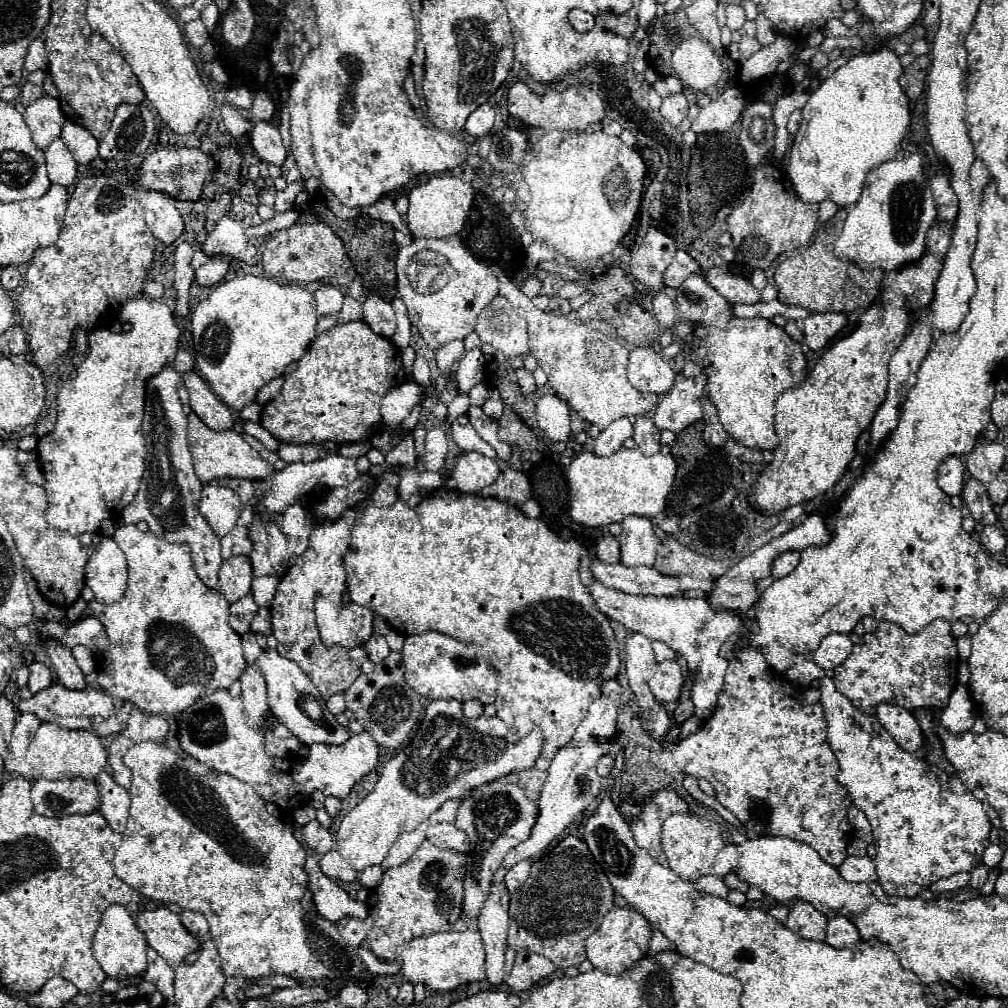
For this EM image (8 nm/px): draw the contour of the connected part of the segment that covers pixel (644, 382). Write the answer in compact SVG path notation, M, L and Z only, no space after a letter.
M637 347L629 353L627 379L637 391L663 395L671 389L675 373L661 353L651 347Z

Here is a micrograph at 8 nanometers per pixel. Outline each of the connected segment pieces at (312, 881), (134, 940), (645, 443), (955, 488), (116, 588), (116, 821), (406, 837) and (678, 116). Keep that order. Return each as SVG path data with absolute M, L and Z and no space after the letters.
M307 859L305 869L309 875L309 891L313 893L313 903L319 915L329 921L341 921L349 915L363 915L363 919L367 919L369 907L357 899L351 899L331 877L327 877L319 869L317 859Z
M113 903L111 907L107 907L103 911L99 929L97 929L95 939L93 939L93 951L95 951L95 959L99 961L101 969L109 977L123 981L125 977L145 973L145 969L147 969L147 949L149 949L149 945L145 941L143 931L139 931L139 927L135 927L135 921L131 919L129 911L123 905Z
M641 415L635 419L635 425L633 425L633 439L635 443L639 445L639 449L645 453L645 455L655 455L659 451L659 429L655 427L653 419L649 415Z
M947 457L937 471L937 483L947 495L961 495L963 491L963 473L965 467L957 457Z
M101 537L97 551L85 565L85 581L99 603L115 603L127 583L127 559L113 537Z
M105 771L97 777L99 791L101 791L101 807L99 813L107 819L107 825L115 833L125 831L125 823L129 817L129 791L119 787Z
M427 819L423 825L419 825L415 831L409 831L409 833L403 833L395 843L393 847L389 849L385 861L381 863L383 869L393 869L393 867L399 867L401 863L405 863L407 859L411 859L411 855L419 849L419 845L425 841L425 829L431 821Z
M675 93L663 99L661 105L661 115L671 123L671 125L679 125L687 113L687 97L683 93Z

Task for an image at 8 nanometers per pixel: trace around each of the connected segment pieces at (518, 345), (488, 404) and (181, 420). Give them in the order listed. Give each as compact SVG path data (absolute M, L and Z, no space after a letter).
M495 297L479 315L475 333L505 357L527 355L527 323L511 309L505 297Z
M488 398L482 406L484 413L493 419L498 420L502 416L504 404L501 400Z
M163 367L163 371L147 379L145 421L143 421L143 435L147 443L145 475L137 497L123 511L123 523L135 525L143 519L157 537L169 543L189 545L193 557L193 569L197 571L199 579L207 587L217 589L217 571L221 565L219 537L215 535L215 531L211 531L203 515L199 515L199 495L203 491L203 483L195 475L193 457L187 445L189 415L191 407L187 391L183 387L181 375L173 367Z

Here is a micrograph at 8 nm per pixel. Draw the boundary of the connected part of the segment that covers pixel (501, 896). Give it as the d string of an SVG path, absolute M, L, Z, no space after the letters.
M495 885L489 899L475 919L475 929L481 933L487 961L487 979L491 985L505 981L505 949L507 949L507 929L509 929L509 891L505 885Z

